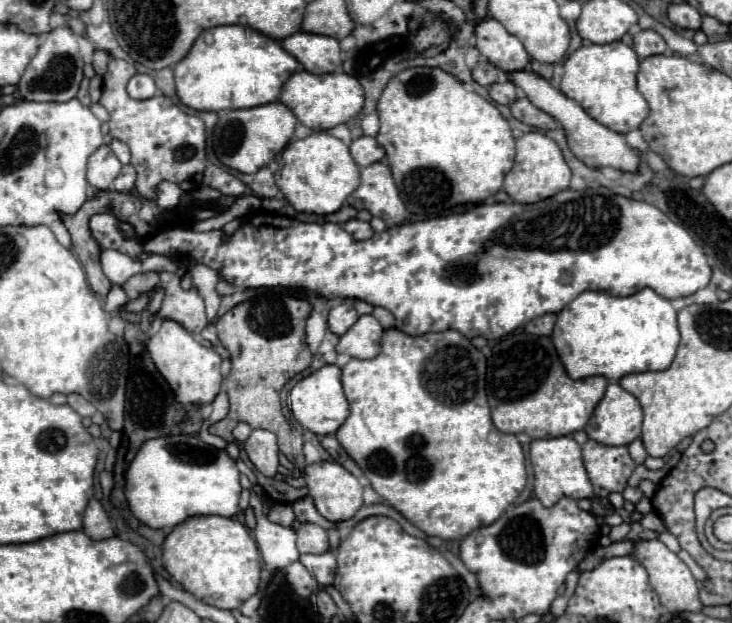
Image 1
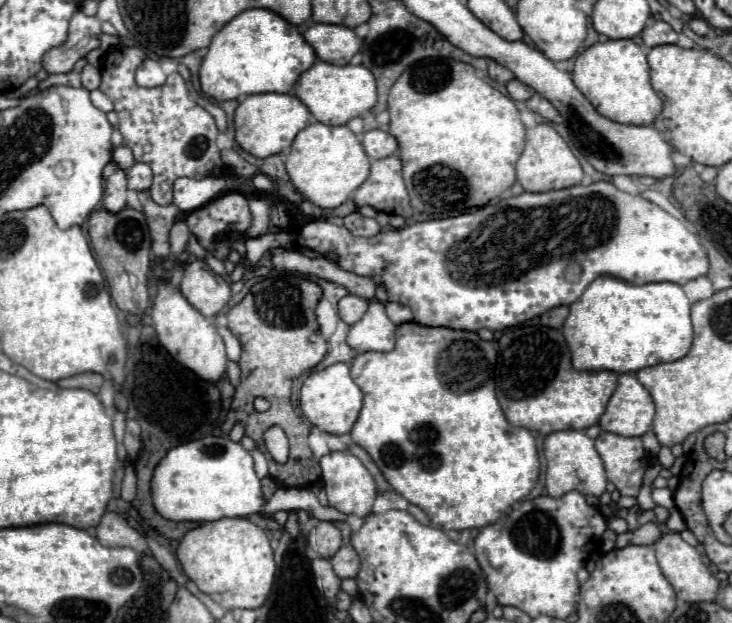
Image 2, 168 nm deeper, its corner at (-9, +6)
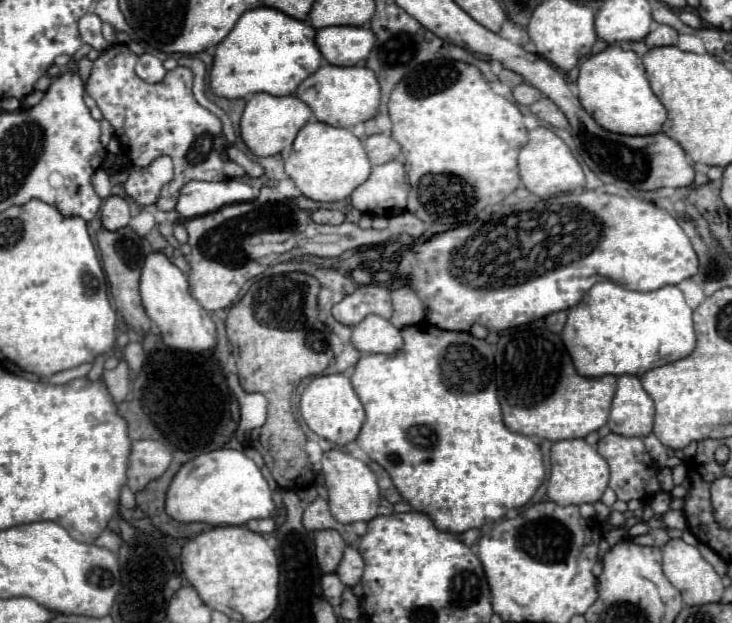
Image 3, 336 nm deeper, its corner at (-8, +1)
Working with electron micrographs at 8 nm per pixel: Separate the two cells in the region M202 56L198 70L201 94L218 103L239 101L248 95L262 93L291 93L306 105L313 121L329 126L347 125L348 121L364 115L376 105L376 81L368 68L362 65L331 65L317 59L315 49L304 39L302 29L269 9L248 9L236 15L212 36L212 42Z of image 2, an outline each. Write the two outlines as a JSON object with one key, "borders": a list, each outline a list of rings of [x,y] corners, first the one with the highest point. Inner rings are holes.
{"borders":[[[[262,8],[236,15],[212,36],[202,56],[198,70],[201,94],[218,103],[262,93],[291,93],[300,75],[317,60],[315,49],[308,45],[299,26]]],[[[317,59],[297,79],[291,94],[306,105],[313,121],[329,126],[347,125],[348,121],[364,115],[376,105],[376,81],[362,65],[331,65]]]]}

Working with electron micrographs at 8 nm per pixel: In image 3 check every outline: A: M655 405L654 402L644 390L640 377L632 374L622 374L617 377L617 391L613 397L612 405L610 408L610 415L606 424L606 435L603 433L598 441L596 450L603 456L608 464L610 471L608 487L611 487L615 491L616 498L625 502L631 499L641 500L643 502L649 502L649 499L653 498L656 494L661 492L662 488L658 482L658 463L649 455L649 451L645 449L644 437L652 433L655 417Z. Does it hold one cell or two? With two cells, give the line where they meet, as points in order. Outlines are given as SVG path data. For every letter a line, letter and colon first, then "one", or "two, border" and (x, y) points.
A: two, border (607, 430), (621, 435), (643, 438)

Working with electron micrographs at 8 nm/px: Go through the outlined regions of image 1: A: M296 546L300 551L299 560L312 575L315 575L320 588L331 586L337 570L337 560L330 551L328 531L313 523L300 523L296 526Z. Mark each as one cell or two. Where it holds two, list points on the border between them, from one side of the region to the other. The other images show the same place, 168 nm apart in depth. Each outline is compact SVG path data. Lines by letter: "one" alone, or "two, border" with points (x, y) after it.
A: two, border (329, 551), (314, 553), (300, 554)

